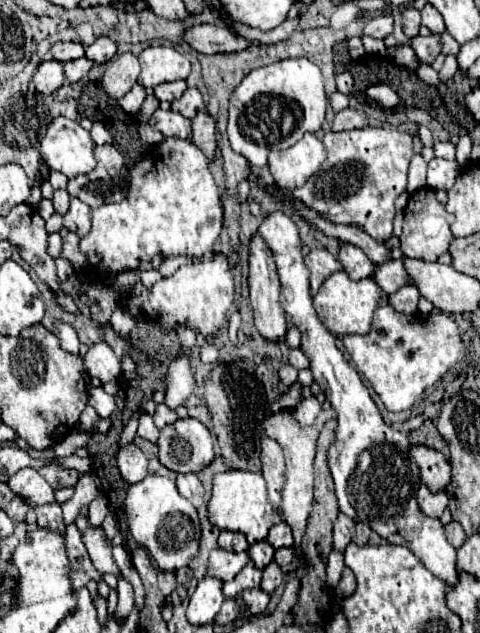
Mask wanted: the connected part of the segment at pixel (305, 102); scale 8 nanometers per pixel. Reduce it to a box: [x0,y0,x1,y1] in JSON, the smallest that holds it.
[229,57,327,167]

